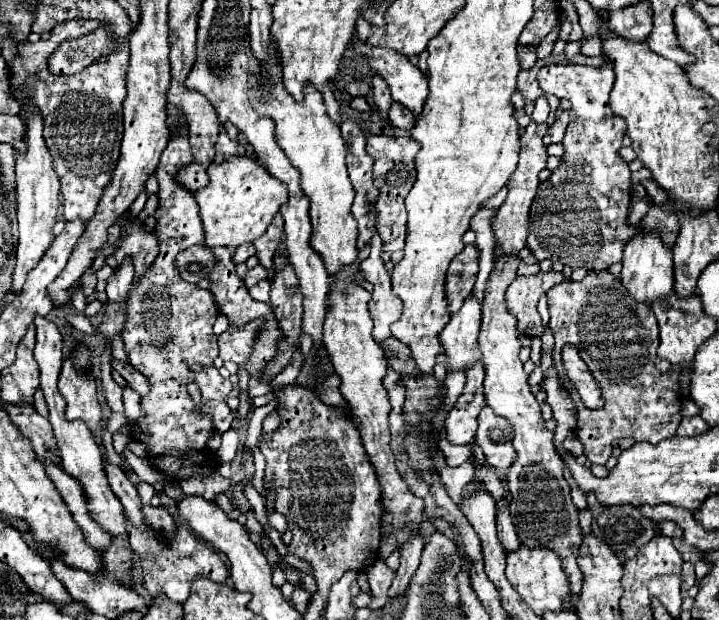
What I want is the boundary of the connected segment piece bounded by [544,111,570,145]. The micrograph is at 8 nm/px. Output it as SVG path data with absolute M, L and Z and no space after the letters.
M562 111L562 115L556 117L556 121L550 125L548 133L544 135L544 145L562 143L564 133L566 133L566 127L568 127L568 121L570 121L570 113L568 111Z

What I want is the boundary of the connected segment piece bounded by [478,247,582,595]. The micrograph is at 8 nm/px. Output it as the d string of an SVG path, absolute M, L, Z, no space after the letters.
M494 247L494 269L486 283L484 303L482 303L482 329L480 329L480 349L486 367L484 393L488 405L502 417L506 417L516 431L514 449L518 453L516 461L508 469L508 491L512 495L510 513L516 525L520 543L526 547L546 547L560 555L562 567L570 579L570 591L578 595L582 587L582 571L576 565L578 549L582 543L578 509L570 499L570 487L564 479L564 463L552 445L554 433L544 427L540 413L540 403L530 391L528 375L520 361L520 333L516 331L516 317L508 311L504 293L516 279L516 269L520 265L518 255L506 255L502 249Z

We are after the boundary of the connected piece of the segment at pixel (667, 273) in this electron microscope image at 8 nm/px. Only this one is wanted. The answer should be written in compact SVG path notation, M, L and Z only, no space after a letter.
M638 231L624 249L622 259L622 285L630 291L636 301L654 301L662 299L664 295L672 293L674 289L674 263L672 263L672 249L660 243L660 235L656 231Z

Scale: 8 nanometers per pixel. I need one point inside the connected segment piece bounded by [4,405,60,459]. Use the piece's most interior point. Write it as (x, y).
(37, 429)

